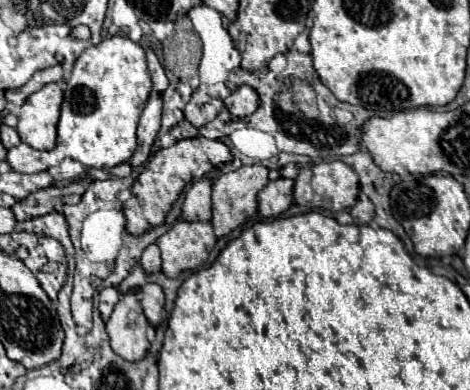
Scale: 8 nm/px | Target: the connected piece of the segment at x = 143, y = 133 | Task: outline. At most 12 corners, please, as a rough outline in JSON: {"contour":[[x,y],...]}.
{"contour":[[151,93],[137,127],[137,147],[129,165],[149,157],[161,125],[161,97]]}

